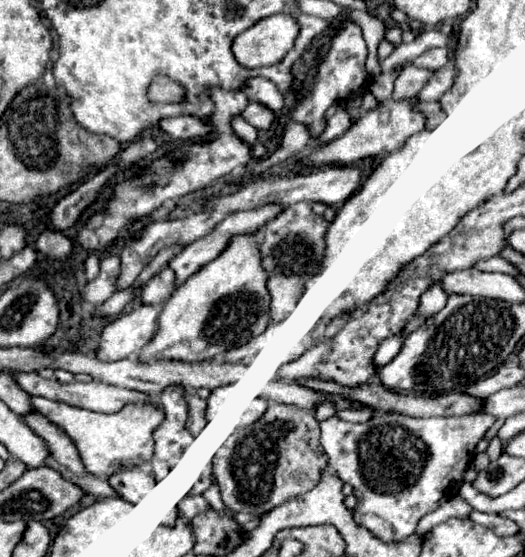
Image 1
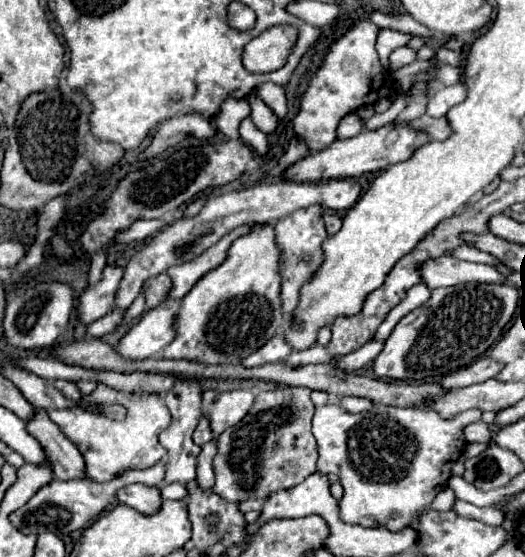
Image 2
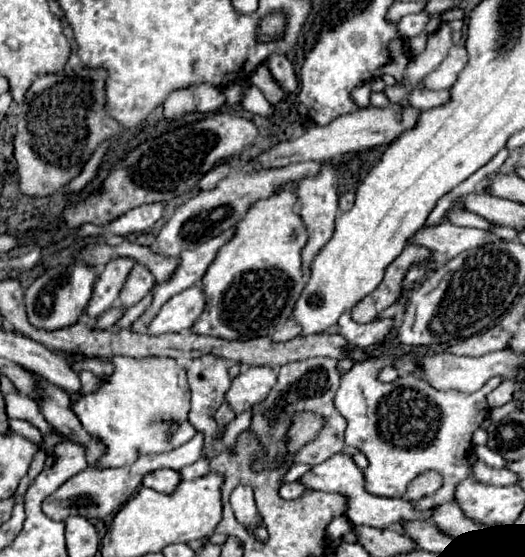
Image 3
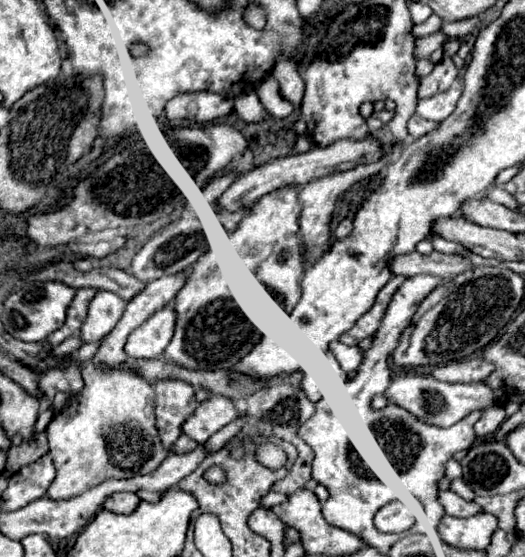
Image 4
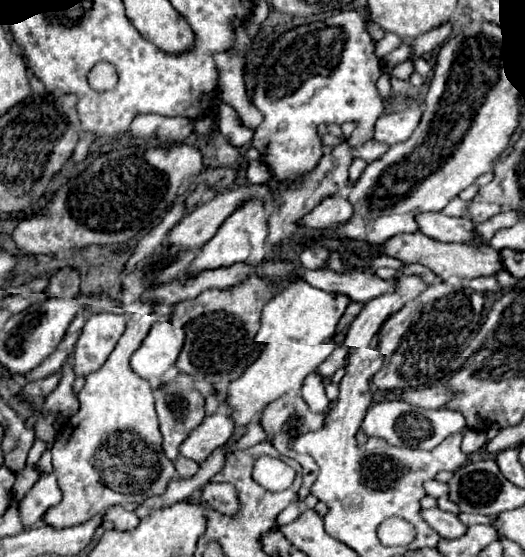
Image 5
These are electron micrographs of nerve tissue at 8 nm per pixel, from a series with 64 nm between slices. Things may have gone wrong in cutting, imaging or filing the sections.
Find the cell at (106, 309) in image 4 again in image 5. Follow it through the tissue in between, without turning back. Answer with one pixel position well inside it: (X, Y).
(101, 332)

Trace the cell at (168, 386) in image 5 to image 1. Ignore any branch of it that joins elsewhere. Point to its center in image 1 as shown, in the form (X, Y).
(177, 451)

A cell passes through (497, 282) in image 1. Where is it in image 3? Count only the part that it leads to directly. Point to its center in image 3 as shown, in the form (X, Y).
(448, 240)

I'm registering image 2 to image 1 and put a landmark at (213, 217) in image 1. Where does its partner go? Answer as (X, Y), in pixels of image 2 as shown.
(221, 224)

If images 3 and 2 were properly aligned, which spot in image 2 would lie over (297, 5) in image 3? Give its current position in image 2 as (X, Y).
(293, 30)

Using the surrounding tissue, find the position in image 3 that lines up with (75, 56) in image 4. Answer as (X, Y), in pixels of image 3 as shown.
(83, 40)

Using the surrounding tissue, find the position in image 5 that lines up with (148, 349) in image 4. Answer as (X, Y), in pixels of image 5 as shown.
(151, 368)

